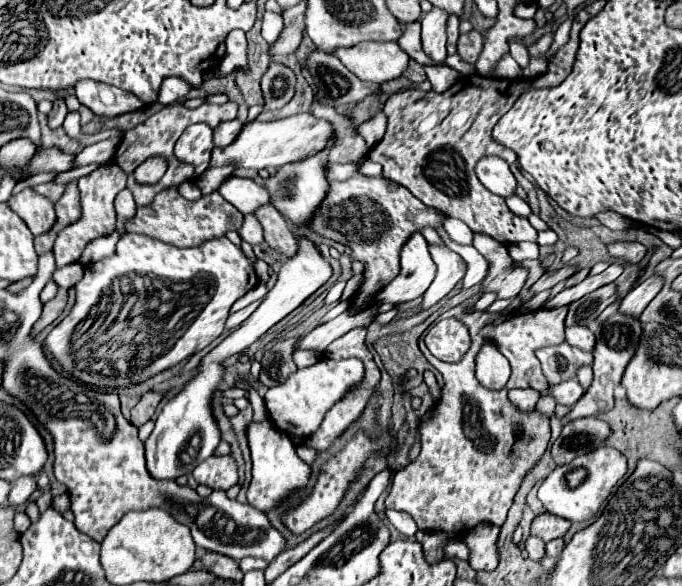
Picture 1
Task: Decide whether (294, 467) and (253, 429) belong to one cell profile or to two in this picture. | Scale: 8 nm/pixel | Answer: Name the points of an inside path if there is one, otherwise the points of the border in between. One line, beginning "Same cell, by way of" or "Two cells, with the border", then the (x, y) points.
Same cell, by way of (264, 454)

